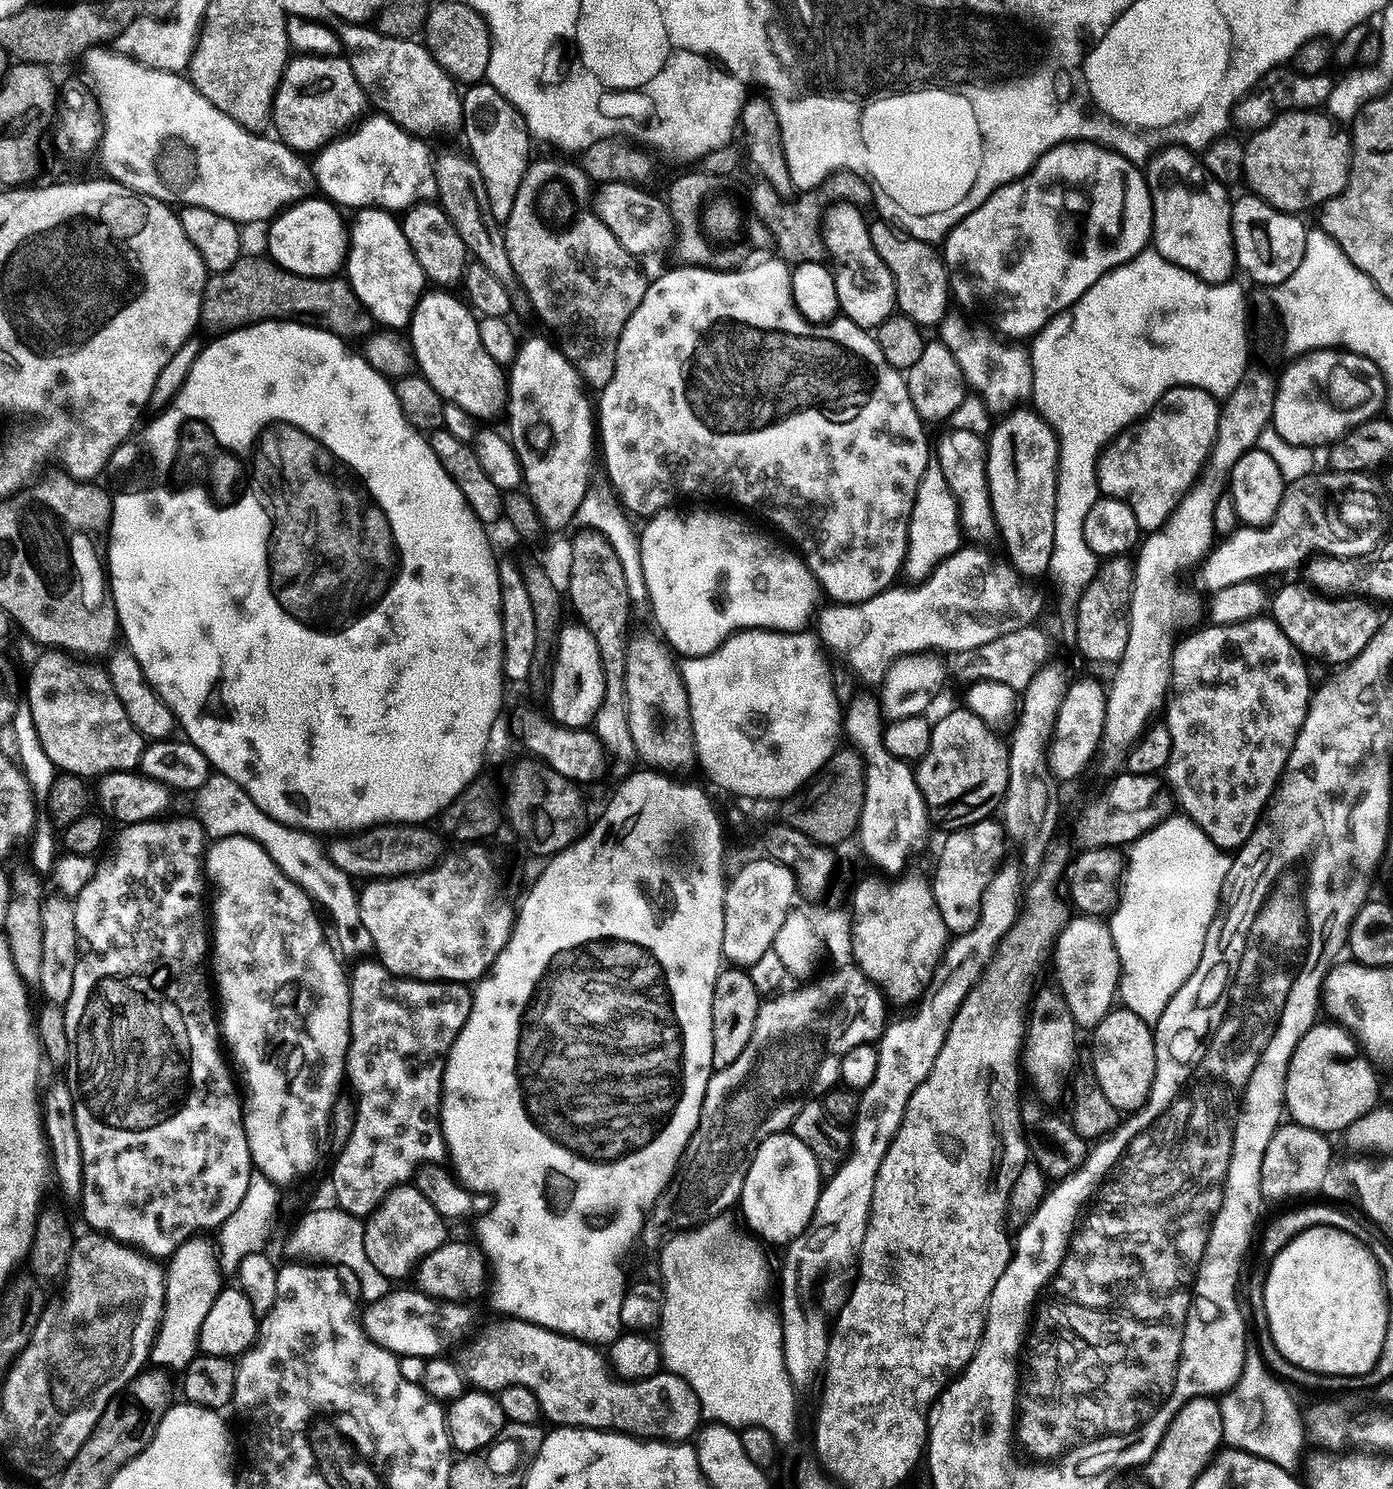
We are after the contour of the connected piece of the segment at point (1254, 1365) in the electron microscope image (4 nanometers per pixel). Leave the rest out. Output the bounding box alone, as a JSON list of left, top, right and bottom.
[1219,1351,1306,1470]

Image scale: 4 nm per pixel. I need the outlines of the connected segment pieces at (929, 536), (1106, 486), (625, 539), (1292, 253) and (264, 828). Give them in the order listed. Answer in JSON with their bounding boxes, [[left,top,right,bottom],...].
[[903,462,962,582],[1096,388,1222,530],[573,480,651,617],[1232,194,1308,286],[198,774,360,926]]

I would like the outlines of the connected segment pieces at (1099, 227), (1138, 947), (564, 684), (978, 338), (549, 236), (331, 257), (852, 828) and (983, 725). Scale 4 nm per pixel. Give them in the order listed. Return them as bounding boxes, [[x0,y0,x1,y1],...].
[[942,142,1152,342],[1110,814,1230,1022],[547,622,604,729],[938,314,1032,410],[502,159,650,390],[267,198,350,276],[781,749,867,848],[915,706,1008,829]]

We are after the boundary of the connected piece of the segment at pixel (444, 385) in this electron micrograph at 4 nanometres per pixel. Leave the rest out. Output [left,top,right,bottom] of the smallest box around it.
[406,291,508,416]

